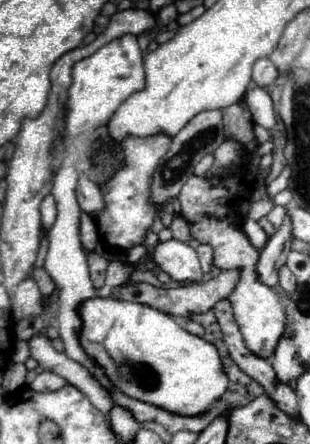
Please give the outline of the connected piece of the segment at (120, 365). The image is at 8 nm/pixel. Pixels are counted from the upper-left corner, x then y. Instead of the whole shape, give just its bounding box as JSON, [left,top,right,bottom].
[78,296,228,416]

